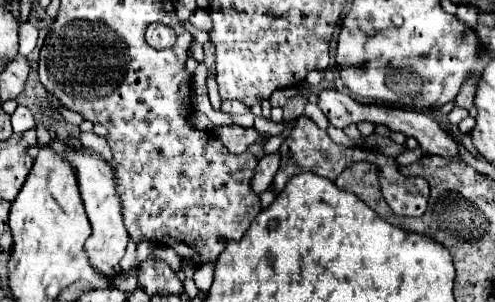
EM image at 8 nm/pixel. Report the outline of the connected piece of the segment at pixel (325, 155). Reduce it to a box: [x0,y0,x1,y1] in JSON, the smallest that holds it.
[275,115,355,191]

